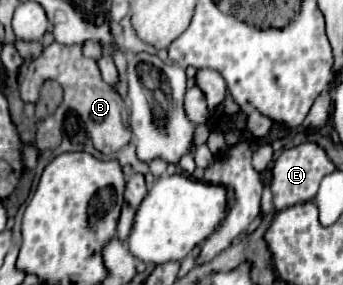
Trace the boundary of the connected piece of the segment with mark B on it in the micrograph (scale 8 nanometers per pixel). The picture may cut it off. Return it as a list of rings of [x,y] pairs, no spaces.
[[[53,42],[47,46],[37,60],[33,60],[33,80],[45,82],[47,78],[57,80],[65,90],[65,104],[71,104],[73,108],[79,106],[79,118],[83,120],[83,126],[93,140],[93,146],[103,154],[113,154],[129,144],[131,130],[127,124],[123,124],[121,110],[125,106],[123,98],[117,94],[113,86],[101,80],[97,62],[93,58],[87,58],[79,54],[77,46],[63,46]]]

